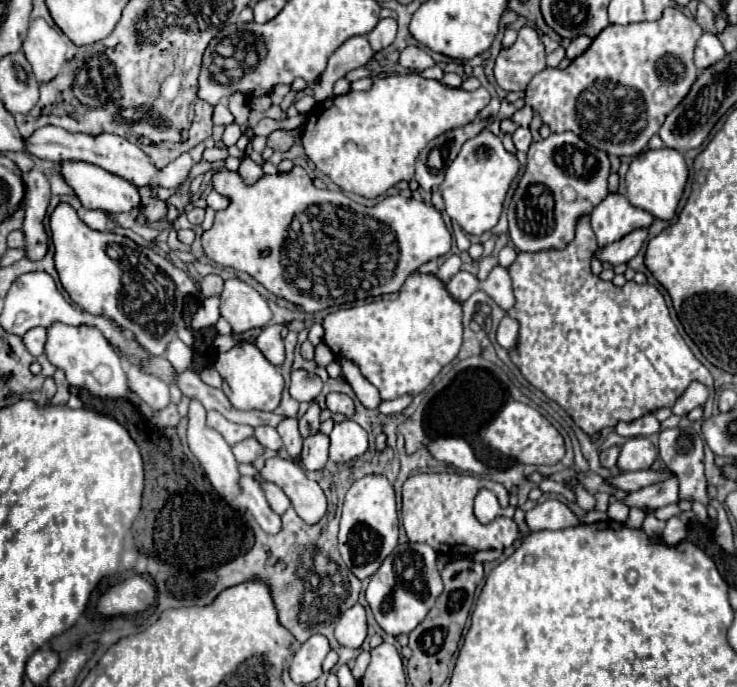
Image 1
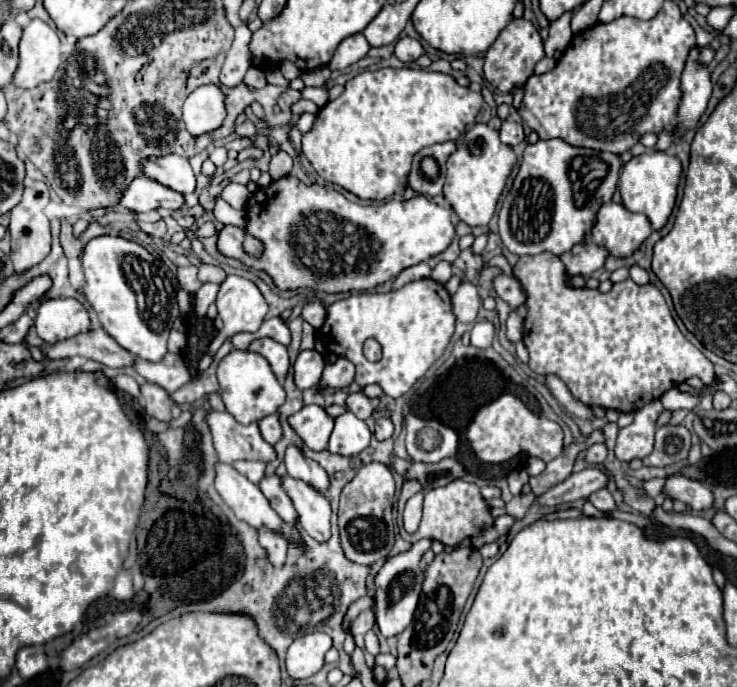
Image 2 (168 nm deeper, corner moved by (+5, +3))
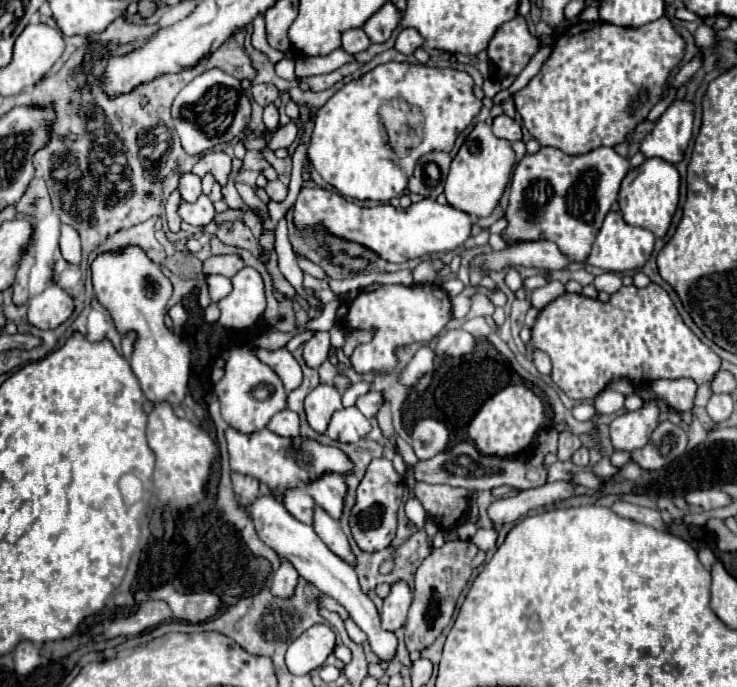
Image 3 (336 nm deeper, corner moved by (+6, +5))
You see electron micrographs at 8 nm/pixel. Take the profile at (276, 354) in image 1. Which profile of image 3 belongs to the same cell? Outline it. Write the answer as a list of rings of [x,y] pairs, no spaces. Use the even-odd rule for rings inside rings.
[[[259,348],[259,350],[255,350],[255,354],[267,366],[271,366],[277,372],[277,376],[283,380],[287,392],[291,392],[291,390],[295,390],[295,388],[301,386],[301,382],[303,382],[303,370],[301,370],[299,362],[293,358],[291,352],[287,352],[285,348],[275,350],[275,352],[267,352],[267,350]]]

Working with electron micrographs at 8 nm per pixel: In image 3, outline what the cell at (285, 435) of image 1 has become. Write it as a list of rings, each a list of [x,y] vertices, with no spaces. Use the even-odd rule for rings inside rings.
[[[329,474],[329,478],[321,478],[321,482],[313,482],[313,486],[305,486],[307,494],[321,506],[331,518],[339,520],[343,514],[343,500],[347,494],[347,484],[337,474]]]

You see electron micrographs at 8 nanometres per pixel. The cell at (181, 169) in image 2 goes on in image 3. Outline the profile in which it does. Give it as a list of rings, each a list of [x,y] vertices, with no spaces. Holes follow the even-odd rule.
[[[191,172],[183,174],[179,180],[179,190],[185,202],[195,202],[201,196],[201,178]]]

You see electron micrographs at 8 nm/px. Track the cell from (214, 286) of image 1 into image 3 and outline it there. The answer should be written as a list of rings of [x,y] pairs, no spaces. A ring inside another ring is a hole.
[[[239,254],[211,256],[203,262],[203,274],[225,274],[227,278],[233,278],[243,266],[245,264],[243,264]]]

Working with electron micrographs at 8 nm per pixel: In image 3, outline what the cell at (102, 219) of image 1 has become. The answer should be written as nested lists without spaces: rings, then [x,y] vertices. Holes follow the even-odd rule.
[[[61,226],[61,254],[69,264],[81,262],[81,240],[71,226]]]

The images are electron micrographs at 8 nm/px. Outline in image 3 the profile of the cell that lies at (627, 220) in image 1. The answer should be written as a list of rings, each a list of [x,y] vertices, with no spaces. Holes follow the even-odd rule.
[[[609,212],[605,222],[603,222],[603,228],[597,234],[597,240],[593,244],[593,250],[589,254],[587,264],[597,266],[597,268],[601,268],[605,272],[639,270],[649,260],[649,256],[653,252],[653,246],[655,246],[655,236],[649,230],[629,226],[619,212]]]

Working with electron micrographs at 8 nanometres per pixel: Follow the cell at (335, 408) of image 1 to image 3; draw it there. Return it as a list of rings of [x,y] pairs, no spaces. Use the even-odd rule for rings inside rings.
[[[369,390],[365,396],[361,396],[361,398],[357,400],[357,408],[363,412],[365,418],[373,418],[373,416],[379,412],[379,408],[383,406],[383,402],[385,402],[383,392],[379,392],[379,390]]]

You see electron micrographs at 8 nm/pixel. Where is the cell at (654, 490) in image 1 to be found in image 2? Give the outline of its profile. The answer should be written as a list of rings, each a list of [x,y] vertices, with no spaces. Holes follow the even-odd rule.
[[[682,474],[678,476],[668,476],[666,478],[666,484],[664,484],[664,490],[662,494],[666,498],[672,498],[672,500],[680,500],[684,504],[688,504],[690,508],[694,510],[704,510],[704,508],[710,508],[712,504],[712,492],[706,484],[698,482],[698,480],[692,480],[692,478],[686,478]]]

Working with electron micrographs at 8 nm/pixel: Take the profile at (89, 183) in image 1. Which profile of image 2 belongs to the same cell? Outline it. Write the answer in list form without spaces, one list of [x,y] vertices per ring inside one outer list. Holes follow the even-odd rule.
[[[138,176],[130,182],[130,186],[124,186],[120,190],[120,200],[118,200],[118,204],[122,208],[128,208],[138,214],[150,212],[154,208],[178,210],[182,206],[182,202],[184,202],[182,194],[178,194],[146,176]]]

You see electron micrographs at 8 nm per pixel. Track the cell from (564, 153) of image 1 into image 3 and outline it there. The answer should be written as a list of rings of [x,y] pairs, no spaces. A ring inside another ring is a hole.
[[[541,148],[537,154],[527,154],[517,164],[513,180],[511,180],[509,206],[505,210],[505,216],[509,220],[509,226],[503,232],[505,240],[545,238],[545,240],[555,242],[559,246],[561,254],[567,256],[567,260],[585,262],[607,212],[611,210],[613,202],[617,200],[621,180],[625,178],[627,172],[629,172],[627,158],[619,156],[613,148],[597,148],[583,156],[569,156],[557,148]]]

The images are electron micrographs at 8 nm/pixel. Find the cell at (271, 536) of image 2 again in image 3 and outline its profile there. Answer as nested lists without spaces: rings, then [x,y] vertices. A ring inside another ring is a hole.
[[[283,558],[281,568],[271,578],[271,592],[277,598],[289,598],[295,592],[297,582],[299,582],[297,570],[293,570],[293,566]]]

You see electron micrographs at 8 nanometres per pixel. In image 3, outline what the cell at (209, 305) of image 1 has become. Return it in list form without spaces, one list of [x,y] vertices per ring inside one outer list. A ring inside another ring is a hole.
[[[219,274],[207,276],[205,282],[207,282],[207,286],[209,286],[209,296],[211,296],[213,302],[219,302],[221,298],[225,298],[225,296],[233,290],[231,278],[227,278],[227,276],[219,276]]]

